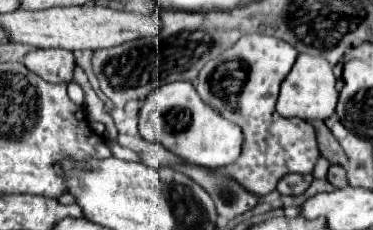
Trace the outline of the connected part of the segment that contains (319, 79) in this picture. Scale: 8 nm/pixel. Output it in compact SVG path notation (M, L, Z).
M299 54L295 66L287 74L287 78L281 84L281 94L277 100L277 112L285 118L295 116L301 120L327 120L335 112L337 104L337 78L333 74L333 68L325 58L309 56L309 54Z

